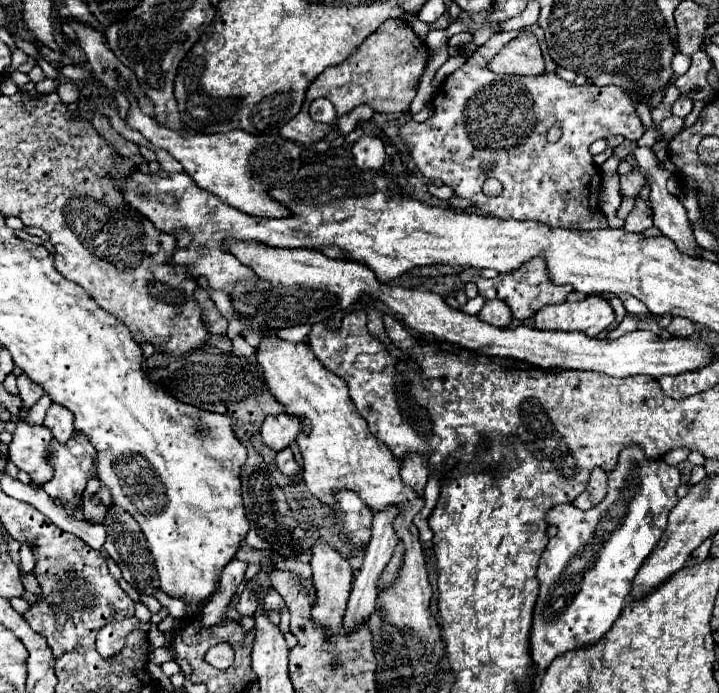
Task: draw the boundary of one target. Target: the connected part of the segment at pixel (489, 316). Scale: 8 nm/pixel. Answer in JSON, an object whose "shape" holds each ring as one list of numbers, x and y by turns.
{"shape":[[486,301,482,311,478,313,478,319,484,319,484,323,492,323,496,327,508,327,512,323,512,315,510,309,504,301]]}

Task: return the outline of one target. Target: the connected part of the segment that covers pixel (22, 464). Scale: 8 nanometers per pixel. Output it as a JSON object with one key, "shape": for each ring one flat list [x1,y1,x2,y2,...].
{"shape":[[18,421,14,439,10,443,10,461,26,471,36,485,44,485,52,479,52,463,48,463,48,447,52,443,52,433,42,425,28,425]]}

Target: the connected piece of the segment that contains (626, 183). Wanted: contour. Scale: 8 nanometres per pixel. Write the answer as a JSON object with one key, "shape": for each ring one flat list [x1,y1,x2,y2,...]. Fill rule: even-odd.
{"shape":[[630,171,630,173,620,177,620,195,622,197,638,197,644,183,646,183,646,179,644,179,642,173]]}

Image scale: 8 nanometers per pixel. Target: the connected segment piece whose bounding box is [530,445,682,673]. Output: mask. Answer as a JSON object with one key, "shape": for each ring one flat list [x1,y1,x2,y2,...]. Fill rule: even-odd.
{"shape":[[628,445,620,453,616,469,608,475,608,495,604,497,602,503,598,503,590,511,578,511,578,507,574,505,558,505,552,511,548,511,548,523,558,527,558,535,548,541,548,547,542,553,538,567,540,595,534,607,534,619,530,631,530,657,538,673,544,673,556,655,564,655,564,651,572,649,576,651,580,647,594,645,598,639,606,635,614,619,618,619,620,611,626,605,632,579,636,577,644,559,652,553,652,549,660,541,668,523,668,515,678,503,676,489,680,487,680,483,682,481,676,467,670,467,660,459,648,461,638,445],[616,503,622,503,622,509,612,509],[586,547,592,547,592,559,586,563,584,571,566,573,570,561,578,555,584,555]]}

